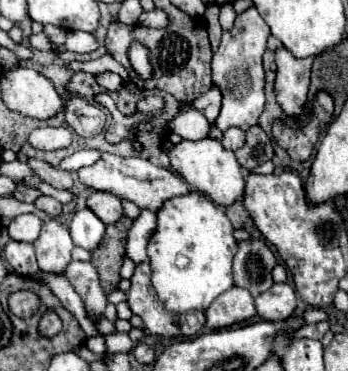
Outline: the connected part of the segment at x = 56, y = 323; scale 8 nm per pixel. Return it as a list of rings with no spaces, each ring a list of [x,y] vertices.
[[[47,311],[47,313],[41,317],[41,321],[39,321],[39,331],[41,331],[41,335],[45,335],[45,337],[57,335],[57,333],[61,331],[61,319],[59,319],[53,311]]]

